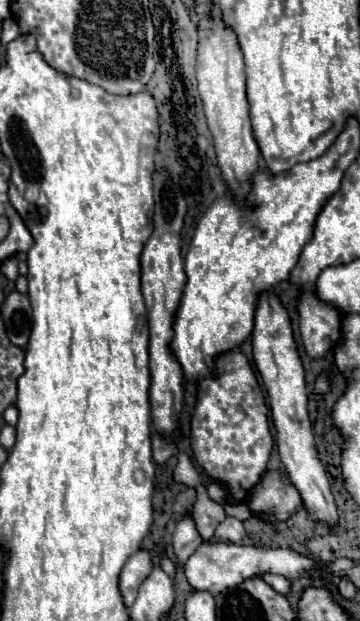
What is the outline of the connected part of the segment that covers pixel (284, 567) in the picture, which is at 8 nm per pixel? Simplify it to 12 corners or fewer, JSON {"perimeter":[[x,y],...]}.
{"perimeter":[[203,543],[187,561],[195,591],[265,571],[299,577],[313,561],[291,549]]}

